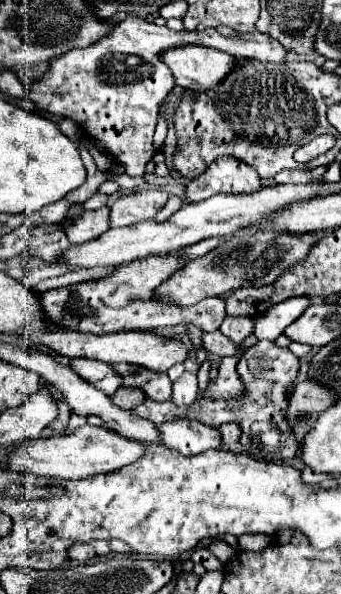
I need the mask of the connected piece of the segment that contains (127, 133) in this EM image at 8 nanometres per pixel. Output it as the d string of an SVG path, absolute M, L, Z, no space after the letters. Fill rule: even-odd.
M127 16L123 22L119 22L115 26L113 34L99 40L97 44L91 44L87 48L75 48L75 50L69 50L67 54L55 58L49 64L49 70L41 76L41 80L31 86L27 96L37 104L39 110L43 110L47 114L53 114L53 116L69 118L75 124L79 124L79 128L89 138L103 144L105 152L115 162L125 166L125 174L143 176L147 162L151 162L153 156L159 152L153 144L159 104L175 86L175 78L171 76L171 70L167 68L167 64L163 64L161 54L167 48L181 48L181 46L187 46L187 44L199 44L199 46L209 46L209 48L215 48L215 50L223 50L223 52L231 54L233 58L241 58L241 60L259 60L259 62L283 62L285 60L283 46L277 40L273 40L267 34L261 34L261 32L237 34L235 38L223 36L217 30L211 30L211 28L205 28L201 32L197 32L197 30L173 32L167 26L157 26L157 24L147 22L139 16Z

